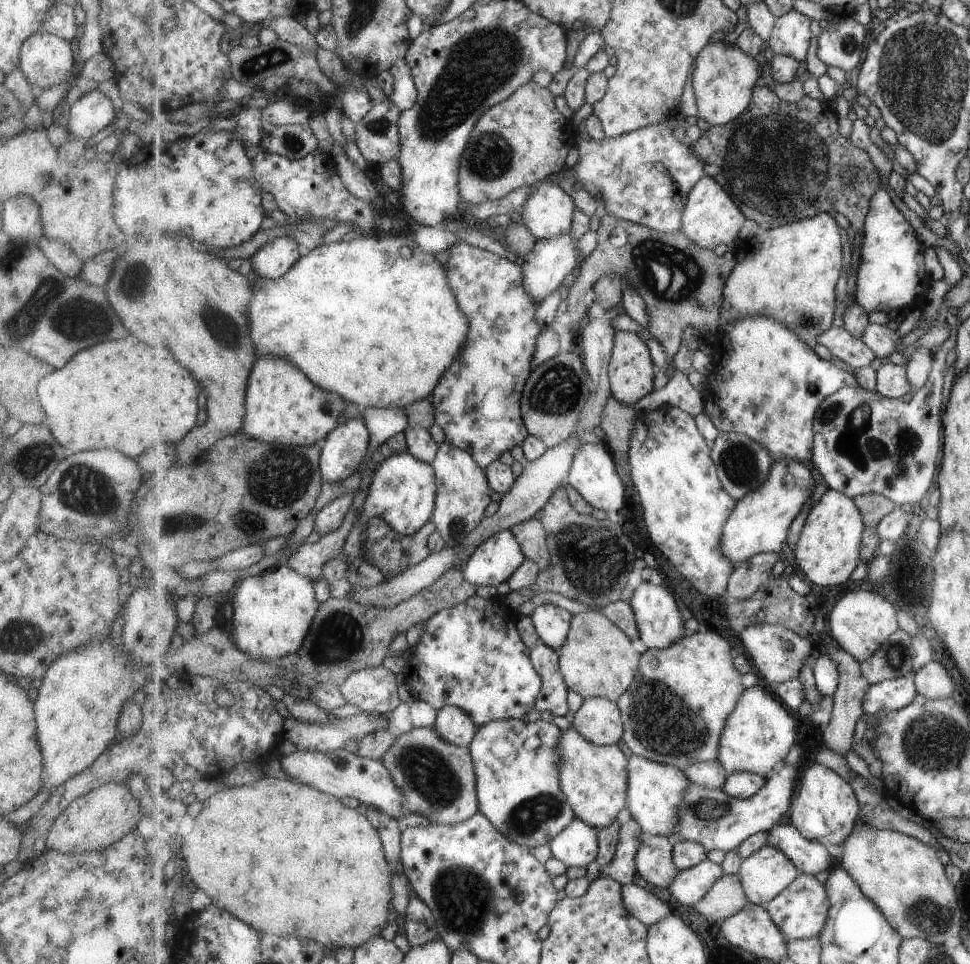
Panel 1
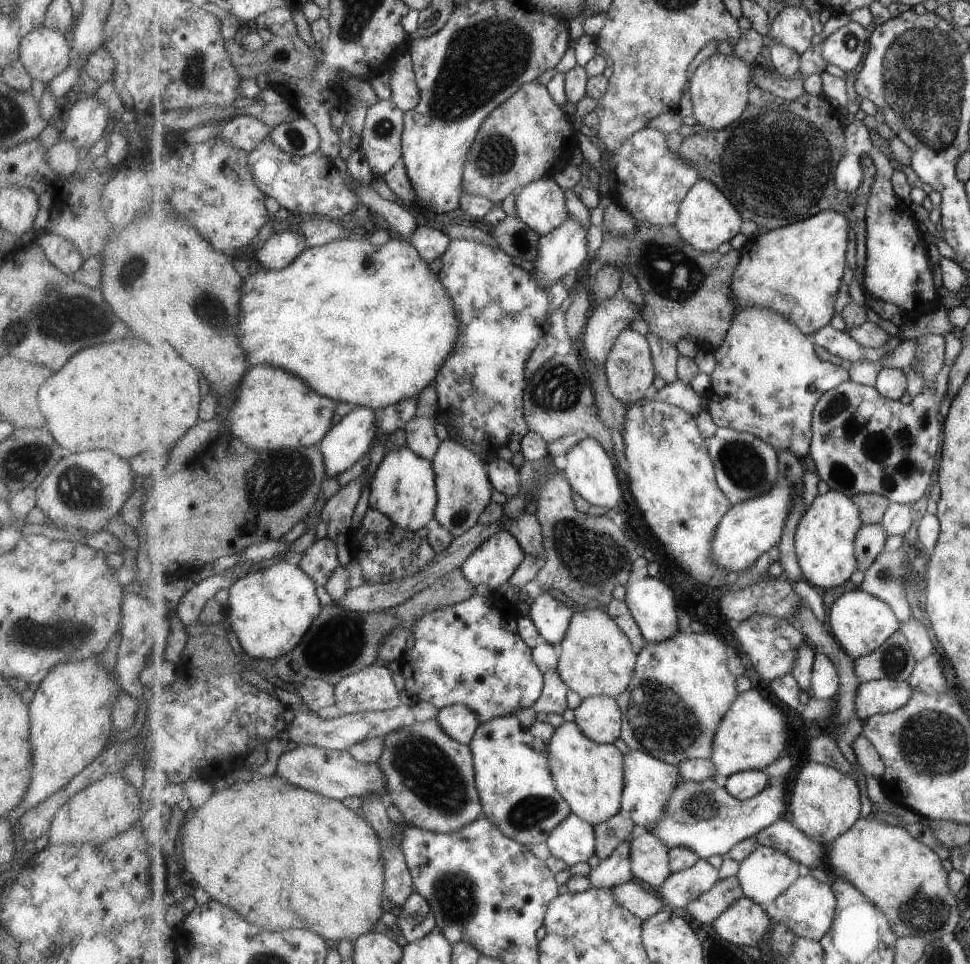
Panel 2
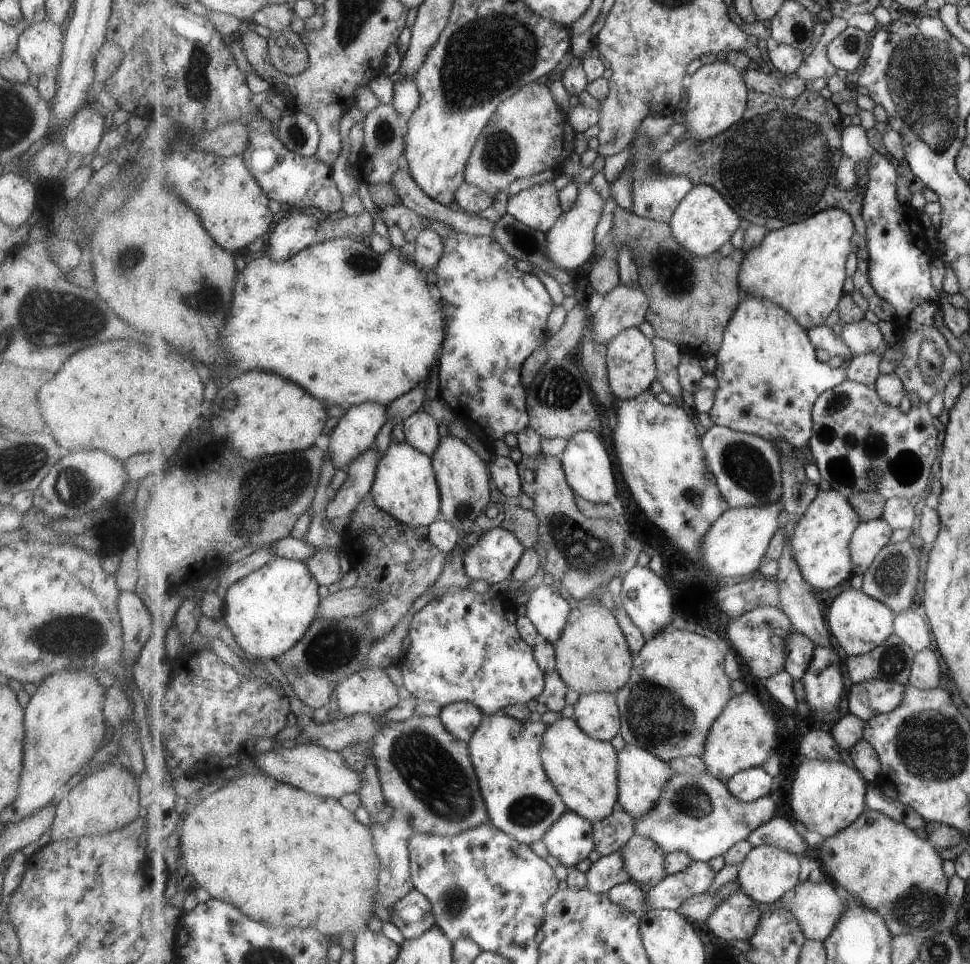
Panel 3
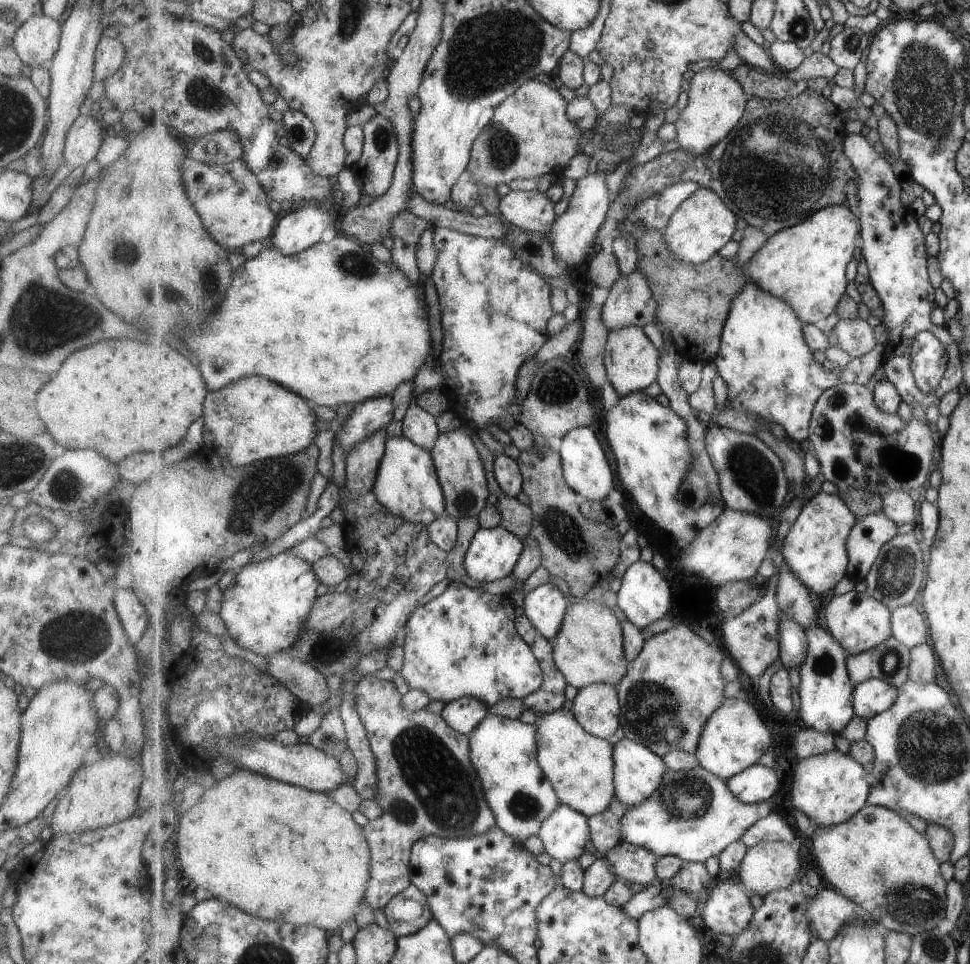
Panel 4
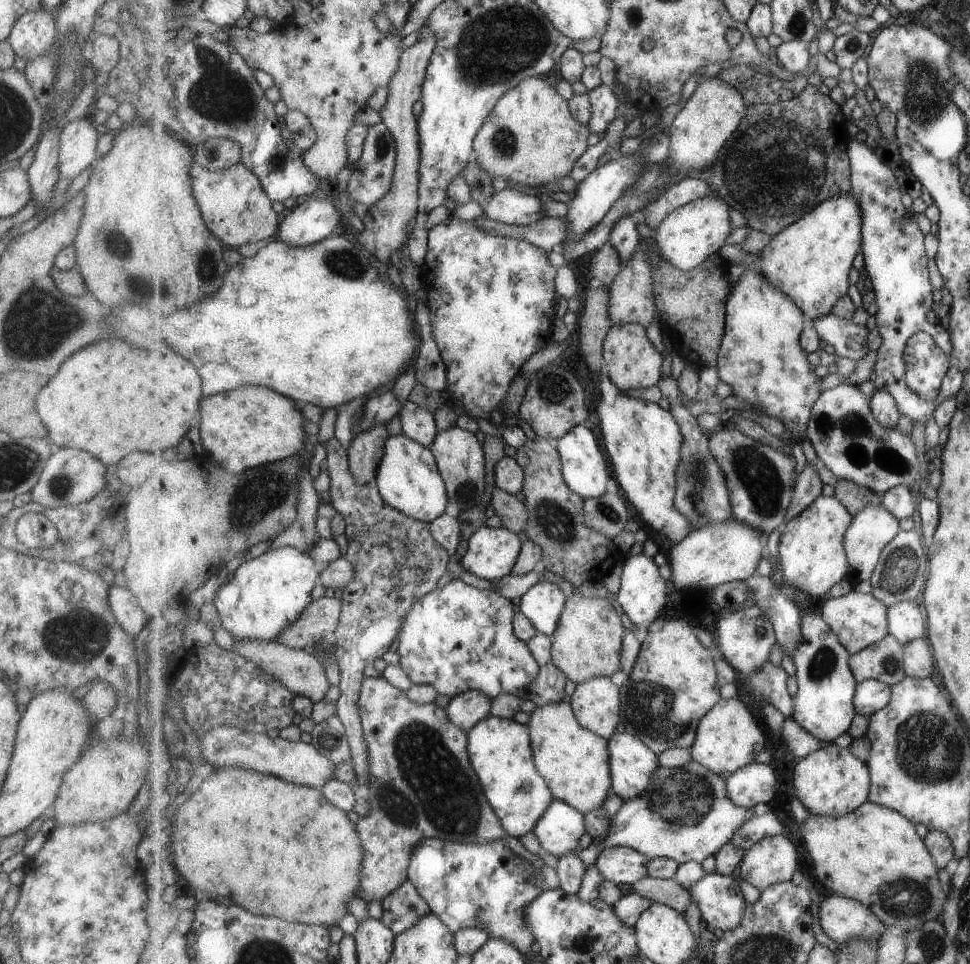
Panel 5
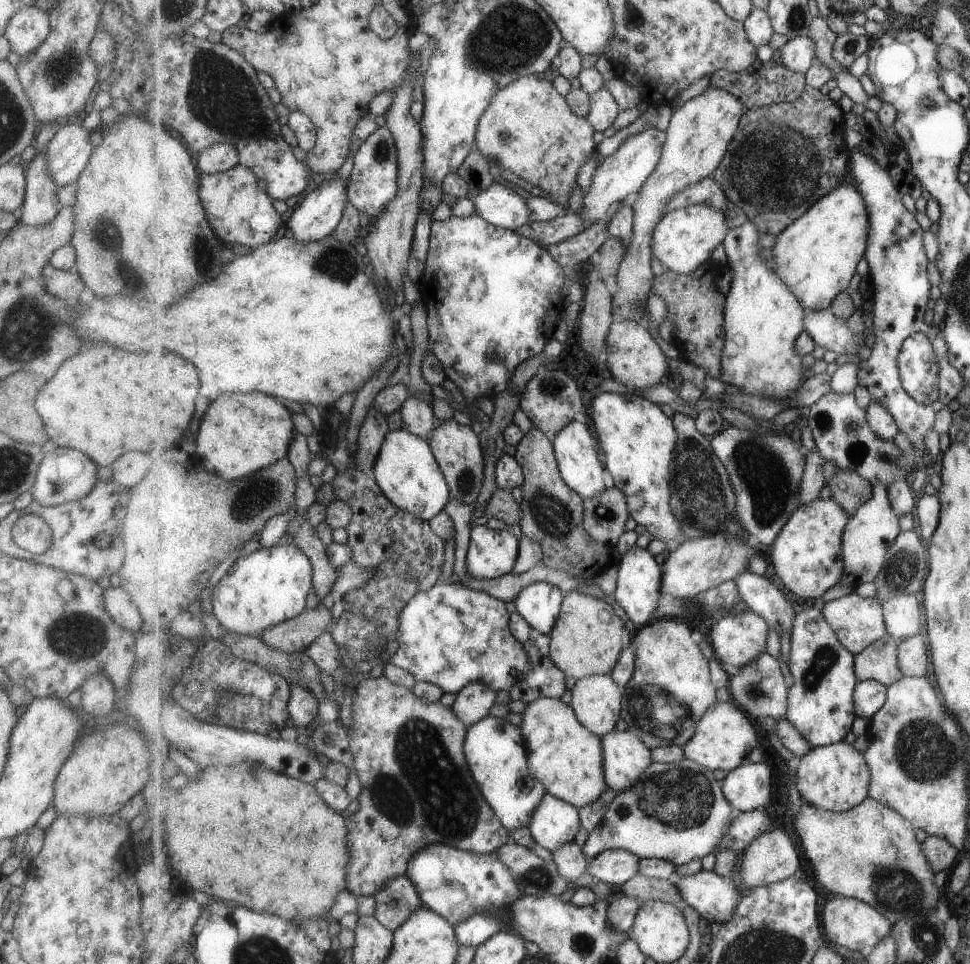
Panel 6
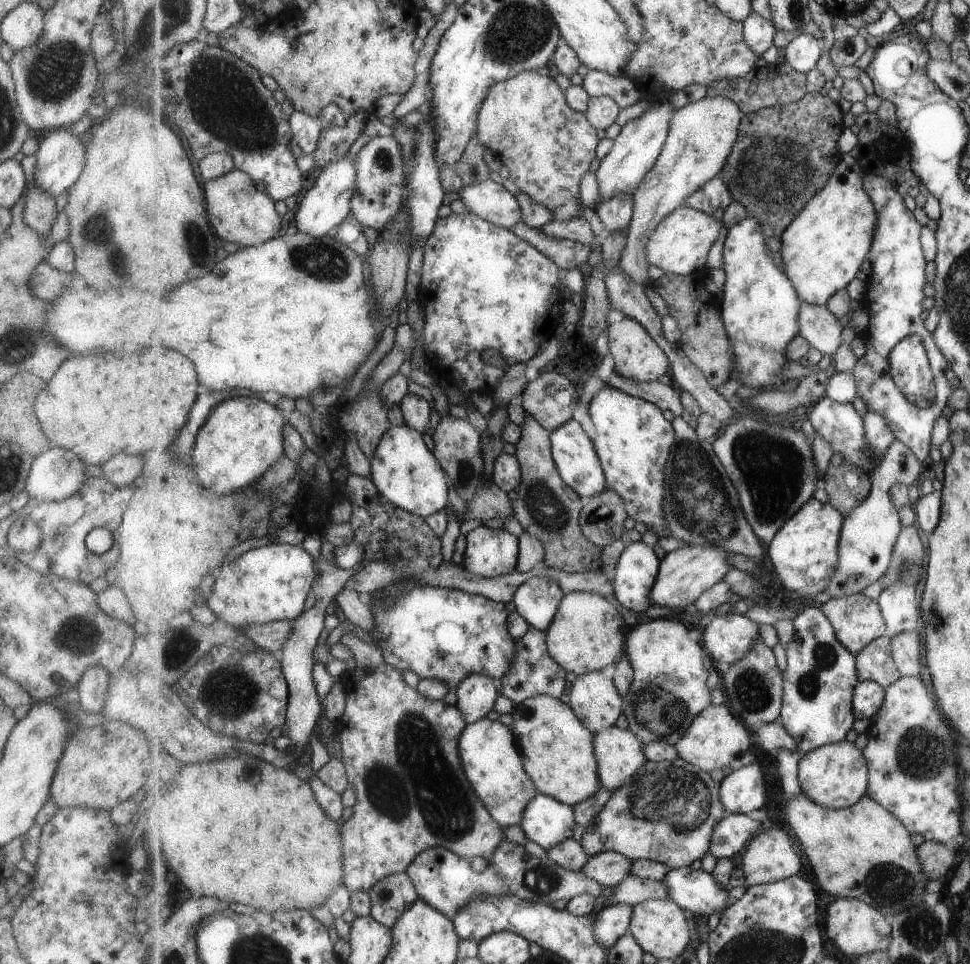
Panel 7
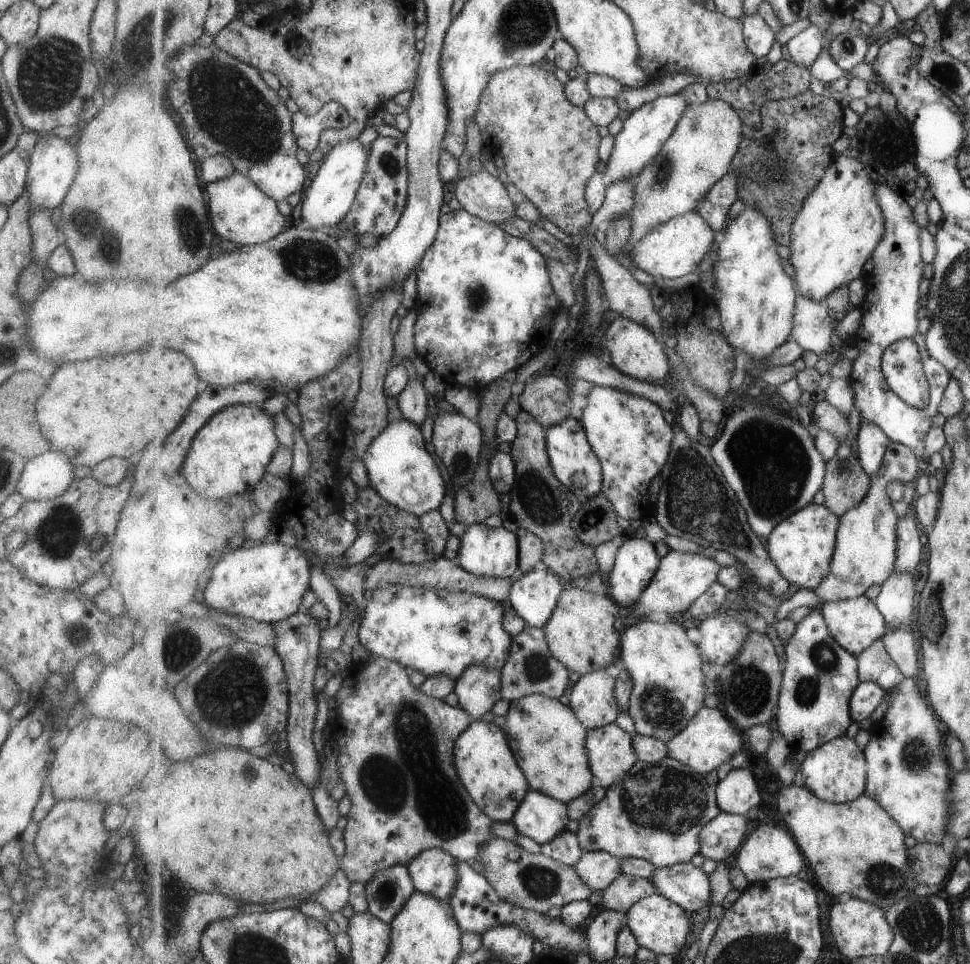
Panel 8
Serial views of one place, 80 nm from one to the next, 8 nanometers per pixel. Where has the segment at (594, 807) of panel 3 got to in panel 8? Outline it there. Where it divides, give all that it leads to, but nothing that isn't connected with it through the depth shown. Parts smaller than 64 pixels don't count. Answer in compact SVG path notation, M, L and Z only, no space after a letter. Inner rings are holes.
M537 693L509 703L506 733L531 788L570 803L597 784L586 747L589 728L570 705Z

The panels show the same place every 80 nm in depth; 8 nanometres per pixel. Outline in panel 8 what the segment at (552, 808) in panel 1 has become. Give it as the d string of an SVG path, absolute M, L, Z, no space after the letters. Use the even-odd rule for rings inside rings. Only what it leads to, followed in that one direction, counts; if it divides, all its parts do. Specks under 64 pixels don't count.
M478 720L469 725L469 728L456 740L455 762L462 783L473 795L475 802L488 814L494 821L511 822L514 814L521 806L527 793L531 790L528 778L516 759L512 747L509 744L508 734L493 722Z

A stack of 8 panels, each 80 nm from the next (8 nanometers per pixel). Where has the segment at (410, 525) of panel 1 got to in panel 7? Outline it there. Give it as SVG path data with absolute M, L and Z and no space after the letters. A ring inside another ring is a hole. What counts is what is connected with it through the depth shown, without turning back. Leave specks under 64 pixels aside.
M408 423L392 426L381 436L370 464L371 478L378 490L397 507L427 519L448 506L448 475L436 458L428 437Z

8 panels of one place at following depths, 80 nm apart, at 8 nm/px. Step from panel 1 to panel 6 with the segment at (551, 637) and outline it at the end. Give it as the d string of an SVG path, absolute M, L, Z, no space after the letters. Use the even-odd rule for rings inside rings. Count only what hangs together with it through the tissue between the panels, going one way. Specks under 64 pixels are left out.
M539 581L525 587L516 598L517 612L521 613L536 633L550 635L555 628L557 619L560 617L565 597L568 595L560 586L547 581Z

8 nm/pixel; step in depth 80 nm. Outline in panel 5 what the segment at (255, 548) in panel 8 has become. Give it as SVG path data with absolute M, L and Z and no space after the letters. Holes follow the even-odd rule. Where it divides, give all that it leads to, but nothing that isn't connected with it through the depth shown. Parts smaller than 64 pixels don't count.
M295 546L267 550L242 563L232 579L215 593L214 603L223 627L235 640L275 641L314 601L313 589L319 583L321 569L314 558Z

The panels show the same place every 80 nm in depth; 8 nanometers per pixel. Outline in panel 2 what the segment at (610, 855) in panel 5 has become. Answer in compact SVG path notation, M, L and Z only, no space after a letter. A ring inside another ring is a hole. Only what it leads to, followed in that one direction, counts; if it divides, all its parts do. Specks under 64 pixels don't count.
M651 831L635 834L631 843L634 876L659 890L671 876L670 848Z

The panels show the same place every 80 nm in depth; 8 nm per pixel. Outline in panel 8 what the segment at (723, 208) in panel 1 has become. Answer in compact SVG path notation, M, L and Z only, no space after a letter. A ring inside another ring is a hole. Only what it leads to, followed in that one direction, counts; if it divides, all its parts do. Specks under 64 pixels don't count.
M696 210L670 218L645 235L641 240L635 240L633 262L636 266L652 276L677 278L683 274L698 274L701 262L709 248L715 245L716 230Z

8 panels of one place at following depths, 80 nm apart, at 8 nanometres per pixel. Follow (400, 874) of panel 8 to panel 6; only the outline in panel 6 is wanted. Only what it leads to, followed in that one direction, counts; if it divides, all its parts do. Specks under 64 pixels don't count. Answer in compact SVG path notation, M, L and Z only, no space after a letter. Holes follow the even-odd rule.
M408 875L389 881L374 898L377 902L375 918L393 933L409 918L409 914L424 906L415 883Z

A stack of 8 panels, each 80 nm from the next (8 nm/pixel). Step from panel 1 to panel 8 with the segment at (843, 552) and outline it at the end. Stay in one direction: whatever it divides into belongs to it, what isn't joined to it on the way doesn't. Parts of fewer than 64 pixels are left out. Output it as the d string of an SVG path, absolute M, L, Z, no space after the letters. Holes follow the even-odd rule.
M811 503L777 525L767 539L767 548L772 561L790 584L815 591L830 575L840 522L840 516L826 504Z

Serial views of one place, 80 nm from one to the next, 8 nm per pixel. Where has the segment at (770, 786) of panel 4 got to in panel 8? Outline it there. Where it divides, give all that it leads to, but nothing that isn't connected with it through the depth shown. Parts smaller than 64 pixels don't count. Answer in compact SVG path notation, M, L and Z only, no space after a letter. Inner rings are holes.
M736 768L731 770L728 775L717 784L718 802L723 811L745 815L749 809L755 805L763 804L761 788L757 784L757 778L751 768Z

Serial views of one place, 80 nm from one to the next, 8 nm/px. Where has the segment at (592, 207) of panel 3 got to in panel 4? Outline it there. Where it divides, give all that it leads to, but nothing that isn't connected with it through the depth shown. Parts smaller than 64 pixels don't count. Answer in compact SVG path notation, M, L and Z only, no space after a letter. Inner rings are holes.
M598 171L577 181L569 208L556 218L552 226L549 236L552 237L551 241L556 258L565 266L581 264L587 258L591 247L596 247L598 232L608 217L612 205L612 191L608 186L609 175L602 172L597 173Z

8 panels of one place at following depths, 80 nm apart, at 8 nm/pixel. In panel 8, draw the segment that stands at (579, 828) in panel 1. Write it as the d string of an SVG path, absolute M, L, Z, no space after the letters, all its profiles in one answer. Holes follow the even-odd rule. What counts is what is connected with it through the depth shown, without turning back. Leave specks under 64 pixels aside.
M531 788L514 814L513 822L521 835L543 846L567 831L569 819L568 803Z

